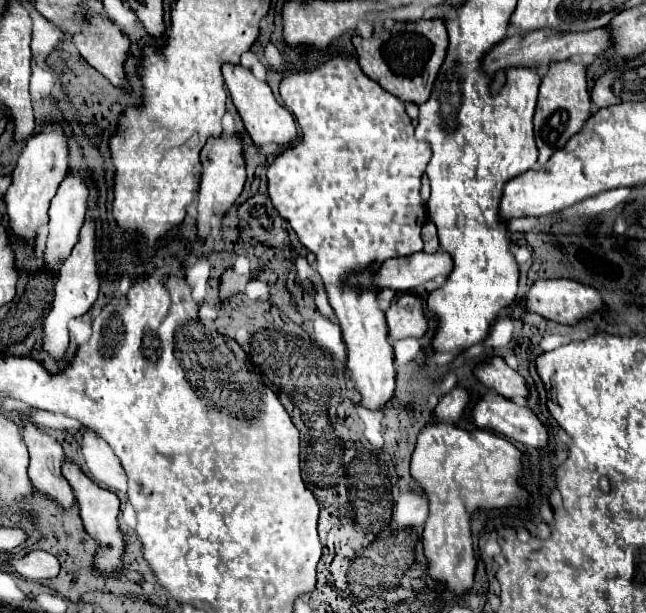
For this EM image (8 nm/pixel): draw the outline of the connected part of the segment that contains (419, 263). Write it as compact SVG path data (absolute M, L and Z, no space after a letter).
M434 250L434 252L416 252L412 256L404 258L392 258L386 260L376 274L374 282L384 288L396 288L398 292L412 292L424 282L434 280L436 276L446 276L454 268L452 258L444 250Z

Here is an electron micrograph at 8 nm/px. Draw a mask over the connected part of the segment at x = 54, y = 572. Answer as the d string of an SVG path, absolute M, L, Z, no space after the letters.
M36 550L20 560L12 560L12 566L18 574L22 574L28 580L48 580L58 576L60 572L58 558L44 550Z

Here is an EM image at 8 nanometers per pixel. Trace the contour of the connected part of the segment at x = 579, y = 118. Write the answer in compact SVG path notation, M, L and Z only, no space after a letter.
M560 60L550 64L548 72L542 78L536 114L534 114L534 138L538 146L538 164L546 164L552 152L564 148L564 144L580 132L588 116L592 114L590 94L586 86L586 66L582 62Z

